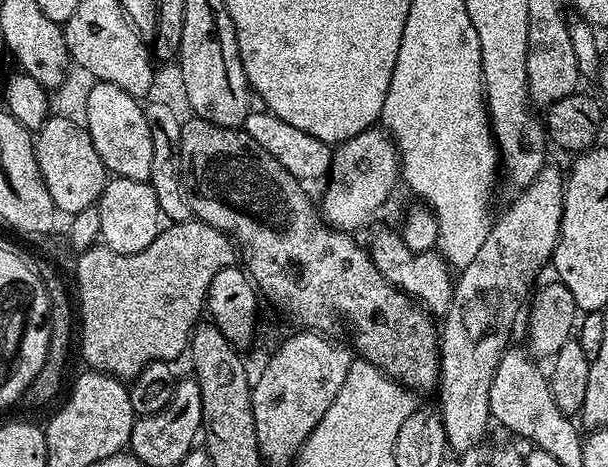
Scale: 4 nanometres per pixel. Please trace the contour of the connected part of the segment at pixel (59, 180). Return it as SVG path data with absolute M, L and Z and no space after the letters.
M51 115L45 120L43 127L36 130L33 146L43 183L47 183L47 191L58 214L72 215L96 206L105 190L107 170L84 125Z

